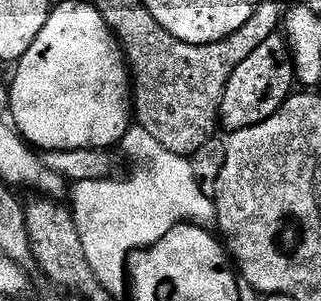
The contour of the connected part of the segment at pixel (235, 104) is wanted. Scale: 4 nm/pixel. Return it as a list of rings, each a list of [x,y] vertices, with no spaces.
[[[274,33],[251,53],[235,73],[227,81],[221,98],[219,123],[226,132],[232,133],[239,129],[251,129],[251,125],[259,125],[274,115],[295,91],[295,72],[293,56],[289,44],[281,33]]]

